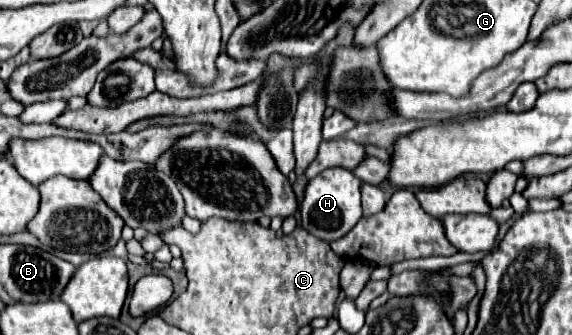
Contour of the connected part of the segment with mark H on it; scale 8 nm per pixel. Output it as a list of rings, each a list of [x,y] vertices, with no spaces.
[[[328,168],[322,174],[318,174],[306,186],[306,196],[302,200],[300,212],[302,226],[308,232],[314,232],[314,236],[328,242],[346,236],[346,232],[350,232],[350,228],[354,228],[354,224],[362,218],[360,186],[362,182],[346,168]]]

